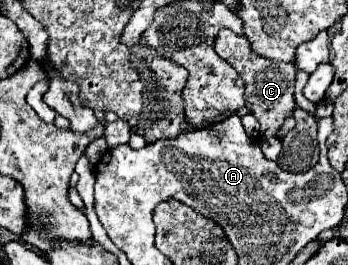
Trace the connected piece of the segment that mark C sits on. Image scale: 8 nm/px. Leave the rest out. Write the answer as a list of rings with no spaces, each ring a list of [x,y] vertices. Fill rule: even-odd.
[[[219,30],[215,36],[215,52],[227,60],[239,76],[245,80],[245,104],[249,106],[251,114],[261,122],[261,134],[271,138],[283,126],[287,114],[293,112],[295,98],[293,98],[293,82],[295,82],[295,66],[287,62],[273,62],[269,58],[261,58],[251,50],[251,44],[245,36],[237,36],[233,30]]]

